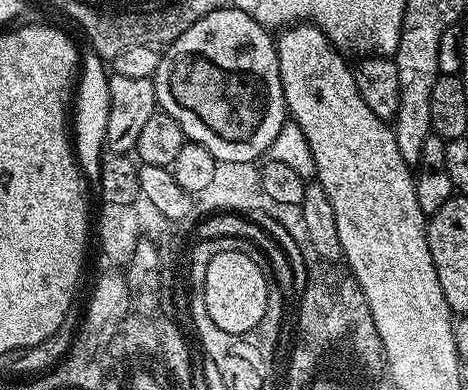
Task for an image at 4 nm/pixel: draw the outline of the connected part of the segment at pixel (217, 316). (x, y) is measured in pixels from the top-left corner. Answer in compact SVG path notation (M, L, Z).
M219 255L216 263L208 266L203 298L203 302L206 305L206 313L210 313L210 321L214 321L214 325L218 325L218 329L222 329L228 336L244 337L251 333L254 327L262 321L262 315L266 310L266 301L266 279L252 259Z

